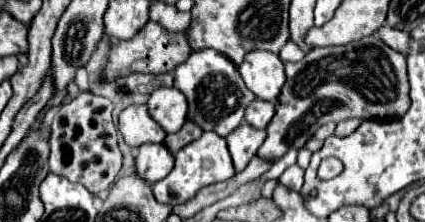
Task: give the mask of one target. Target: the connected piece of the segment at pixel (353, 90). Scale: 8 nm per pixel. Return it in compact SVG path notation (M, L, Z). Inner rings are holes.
M374 35L362 37L342 47L320 47L304 55L302 61L284 61L286 85L276 101L276 115L266 127L266 141L258 149L264 159L280 159L288 149L302 147L318 127L344 119L400 119L408 111L406 57L392 51Z

